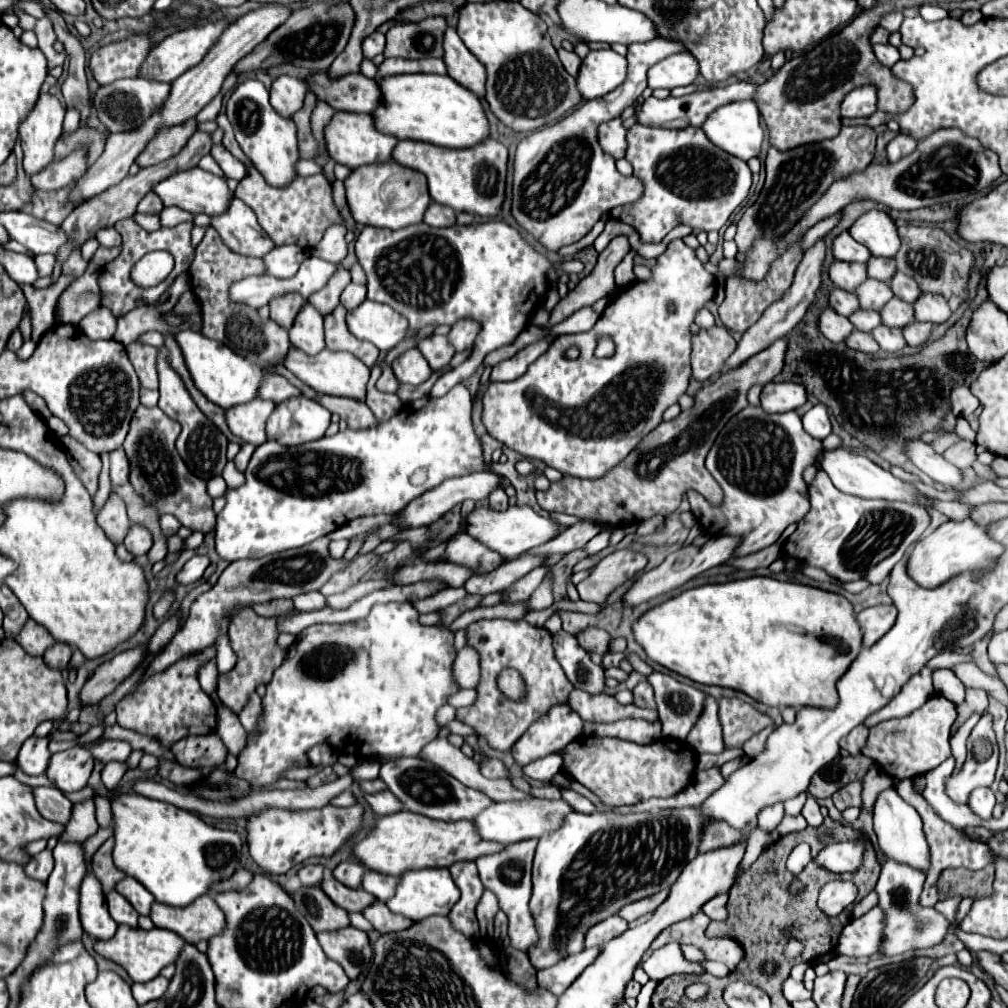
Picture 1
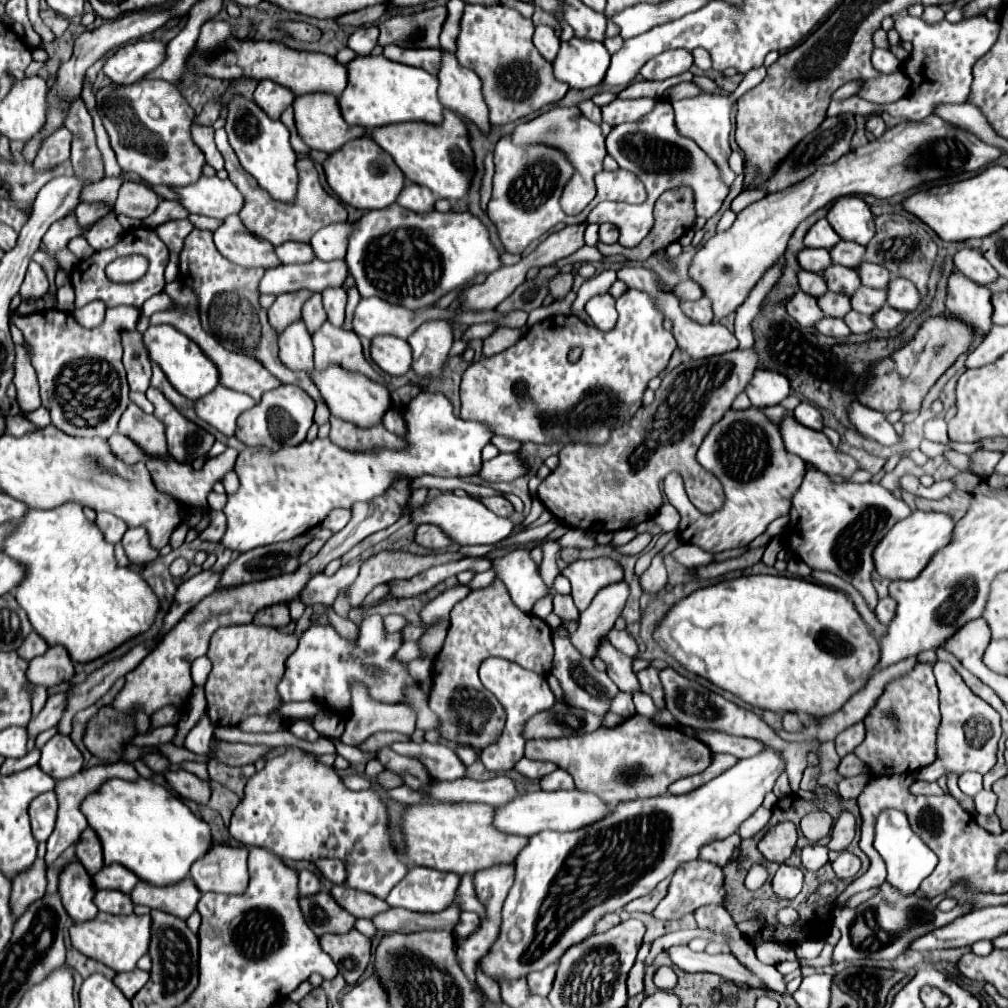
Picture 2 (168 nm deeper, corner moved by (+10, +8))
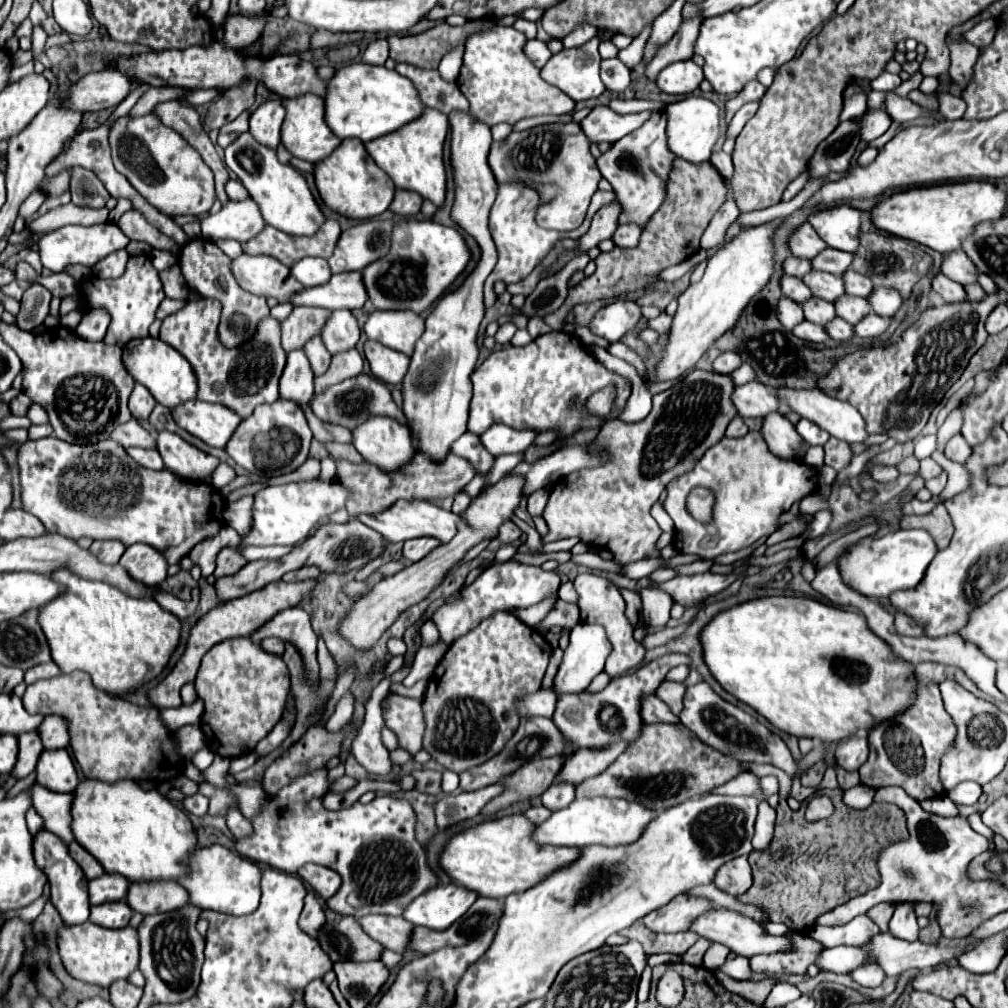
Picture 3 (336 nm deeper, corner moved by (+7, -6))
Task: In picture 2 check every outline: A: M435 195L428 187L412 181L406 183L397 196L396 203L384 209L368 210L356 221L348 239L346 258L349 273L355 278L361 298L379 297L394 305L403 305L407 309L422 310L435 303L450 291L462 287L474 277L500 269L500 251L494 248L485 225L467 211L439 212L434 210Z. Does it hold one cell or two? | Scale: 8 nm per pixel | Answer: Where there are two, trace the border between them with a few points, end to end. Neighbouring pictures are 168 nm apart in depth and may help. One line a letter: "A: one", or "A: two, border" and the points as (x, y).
A: two, border (396, 204), (417, 212), (433, 210)

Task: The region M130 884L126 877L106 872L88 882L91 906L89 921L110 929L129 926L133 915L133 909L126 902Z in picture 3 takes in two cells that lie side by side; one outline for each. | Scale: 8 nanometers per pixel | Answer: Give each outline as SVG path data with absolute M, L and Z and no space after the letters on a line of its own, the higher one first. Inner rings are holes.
M104 873L88 882L89 905L125 901L131 881L116 873Z
M126 900L106 902L91 906L89 921L105 928L123 929L129 926L132 915L133 909L128 906Z

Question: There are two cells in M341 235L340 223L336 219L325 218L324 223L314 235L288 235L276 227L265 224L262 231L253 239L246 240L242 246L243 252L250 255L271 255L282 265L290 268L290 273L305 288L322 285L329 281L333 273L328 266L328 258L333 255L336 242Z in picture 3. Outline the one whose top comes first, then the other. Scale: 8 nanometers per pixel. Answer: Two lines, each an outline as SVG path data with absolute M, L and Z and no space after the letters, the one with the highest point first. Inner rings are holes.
M325 218L314 235L288 235L276 227L265 224L253 239L246 240L243 252L250 255L271 255L282 265L290 267L305 257L330 258L341 235L340 223L336 219Z
M305 257L291 264L290 273L305 288L322 285L329 281L330 272L326 259L320 257Z

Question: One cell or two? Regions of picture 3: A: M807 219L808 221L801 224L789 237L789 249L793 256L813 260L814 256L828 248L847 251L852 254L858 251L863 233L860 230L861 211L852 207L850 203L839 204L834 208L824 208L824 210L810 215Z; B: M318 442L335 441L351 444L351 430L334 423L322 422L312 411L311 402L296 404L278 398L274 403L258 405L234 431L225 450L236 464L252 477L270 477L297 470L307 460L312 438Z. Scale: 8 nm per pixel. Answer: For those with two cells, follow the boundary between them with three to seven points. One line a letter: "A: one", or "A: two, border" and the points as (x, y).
A: two, border (806, 222), (817, 234), (829, 247)
B: two, border (300, 405), (306, 421), (313, 436)

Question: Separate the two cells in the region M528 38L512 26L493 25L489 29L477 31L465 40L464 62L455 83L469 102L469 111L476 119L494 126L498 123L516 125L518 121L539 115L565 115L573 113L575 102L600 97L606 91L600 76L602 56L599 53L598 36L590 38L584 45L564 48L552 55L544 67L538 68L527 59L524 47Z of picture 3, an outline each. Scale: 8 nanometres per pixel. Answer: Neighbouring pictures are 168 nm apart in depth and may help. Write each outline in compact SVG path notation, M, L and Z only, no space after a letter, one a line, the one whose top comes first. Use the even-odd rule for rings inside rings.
M493 25L489 29L477 31L468 36L465 40L466 51L464 52L464 62L460 69L455 83L458 89L469 102L469 111L475 115L476 119L494 126L498 123L516 125L518 121L538 117L539 115L565 115L573 113L575 102L566 93L560 91L544 81L541 76L541 68L535 67L530 59L527 59L524 47L528 38L512 26Z
M598 36L590 38L584 45L575 48L564 48L560 53L552 55L548 63L541 67L541 76L544 81L554 85L563 93L566 93L568 97L572 98L574 102L590 100L600 97L604 91L606 91L606 85L604 85L600 76L602 56L599 53Z

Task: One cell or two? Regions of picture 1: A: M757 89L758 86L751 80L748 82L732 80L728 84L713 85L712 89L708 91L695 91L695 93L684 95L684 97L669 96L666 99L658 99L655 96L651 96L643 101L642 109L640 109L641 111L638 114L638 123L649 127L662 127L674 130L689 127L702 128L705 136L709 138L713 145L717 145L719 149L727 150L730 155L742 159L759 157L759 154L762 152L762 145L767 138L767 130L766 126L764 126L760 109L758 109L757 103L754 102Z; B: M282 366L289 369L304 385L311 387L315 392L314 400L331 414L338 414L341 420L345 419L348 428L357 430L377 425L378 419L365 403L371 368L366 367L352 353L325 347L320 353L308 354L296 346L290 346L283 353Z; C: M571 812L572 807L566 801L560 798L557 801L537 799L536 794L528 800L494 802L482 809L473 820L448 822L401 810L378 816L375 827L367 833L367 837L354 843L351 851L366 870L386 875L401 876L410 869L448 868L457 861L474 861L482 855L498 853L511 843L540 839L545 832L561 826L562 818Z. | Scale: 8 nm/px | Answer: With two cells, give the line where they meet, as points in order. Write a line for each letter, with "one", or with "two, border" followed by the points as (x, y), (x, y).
A: two, border (753, 100), (743, 99), (722, 105), (707, 118), (702, 128)
B: two, border (315, 393), (317, 391), (337, 396), (355, 397), (364, 402)
C: two, border (472, 820), (471, 822), (476, 832), (484, 840), (493, 841), (503, 846)

